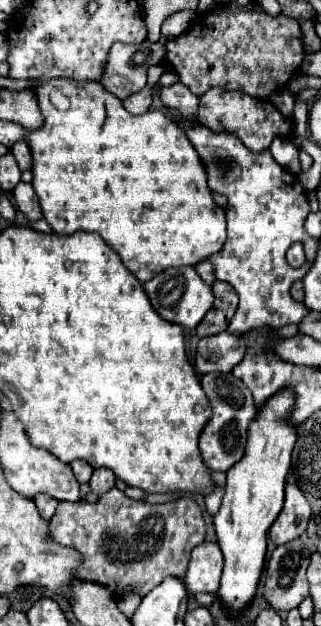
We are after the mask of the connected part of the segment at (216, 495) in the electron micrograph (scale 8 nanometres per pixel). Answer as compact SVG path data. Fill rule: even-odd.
M215 486L215 490L211 488L207 494L205 494L205 506L207 506L207 512L211 516L215 516L219 512L219 506L221 506L221 500L223 500L223 488Z

